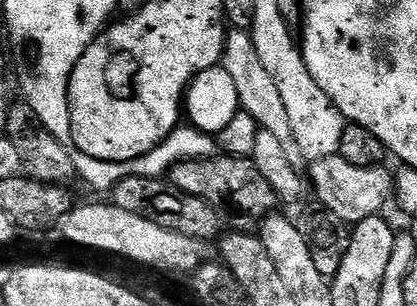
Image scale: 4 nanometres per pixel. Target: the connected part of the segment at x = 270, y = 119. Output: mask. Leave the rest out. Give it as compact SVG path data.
M230 30L225 37L225 48L221 54L219 66L231 77L231 82L235 84L235 93L239 93L241 102L240 110L249 115L257 122L258 128L273 136L283 144L283 150L287 152L291 165L295 169L304 172L307 167L307 160L299 149L295 137L291 133L291 117L287 117L287 108L283 105L283 96L279 93L279 88L275 86L275 80L271 73L263 65L263 60L255 49L255 41L249 31Z

